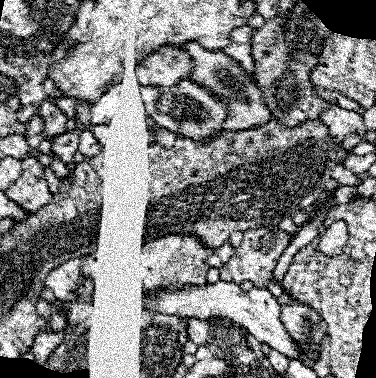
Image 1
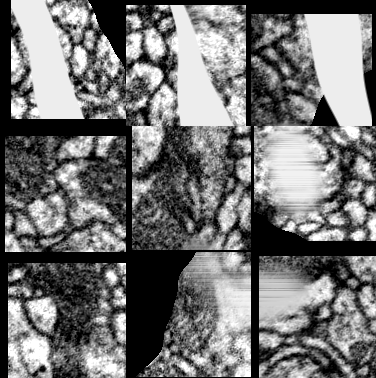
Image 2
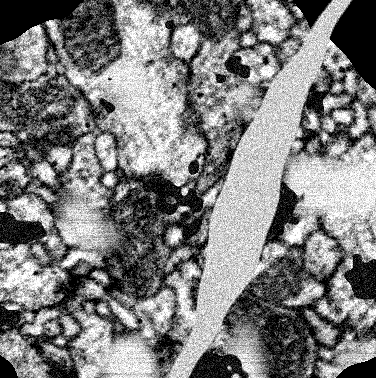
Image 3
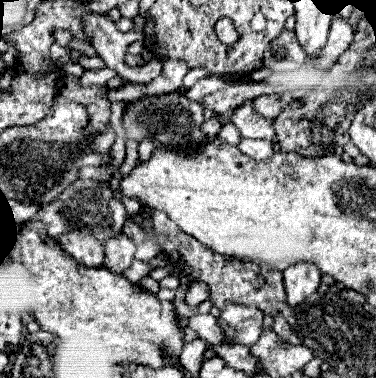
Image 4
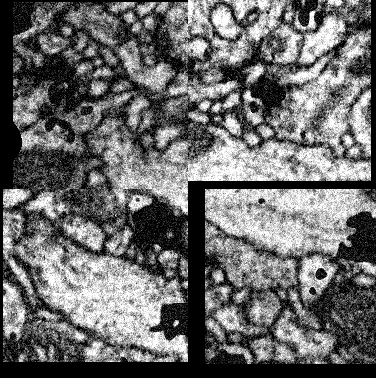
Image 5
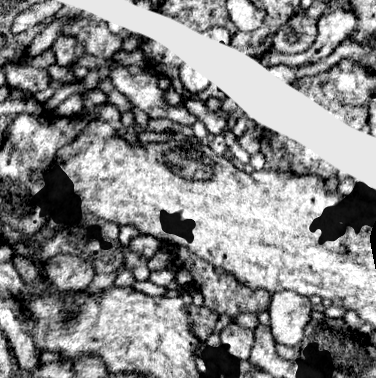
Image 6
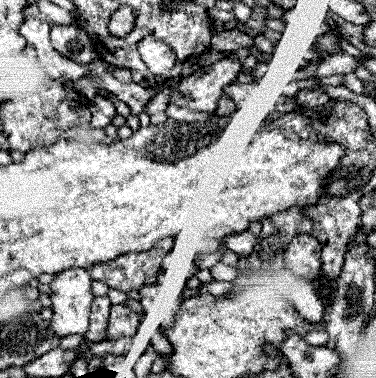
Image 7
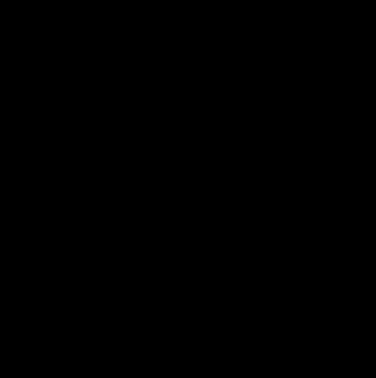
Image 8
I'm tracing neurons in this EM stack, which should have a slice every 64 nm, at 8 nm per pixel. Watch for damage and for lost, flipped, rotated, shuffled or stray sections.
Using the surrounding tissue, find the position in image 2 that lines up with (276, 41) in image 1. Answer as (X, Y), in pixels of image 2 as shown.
(255, 88)

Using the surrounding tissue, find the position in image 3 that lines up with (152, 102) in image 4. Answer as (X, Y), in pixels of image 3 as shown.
(124, 262)

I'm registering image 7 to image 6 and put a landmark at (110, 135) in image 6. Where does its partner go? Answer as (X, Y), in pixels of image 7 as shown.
(267, 128)

